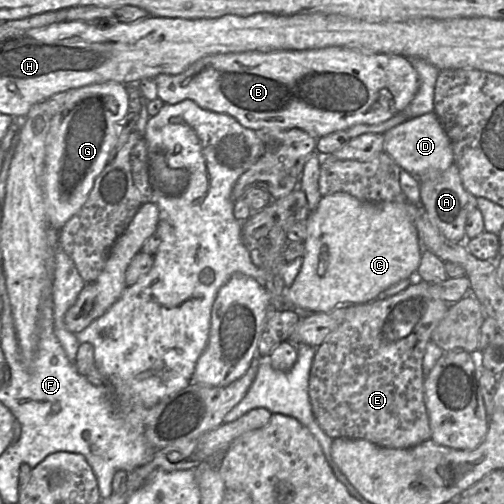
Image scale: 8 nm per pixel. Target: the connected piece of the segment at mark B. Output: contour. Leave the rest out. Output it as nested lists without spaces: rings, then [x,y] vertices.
[[[342,47],[212,54],[180,74],[159,74],[154,79],[158,98],[165,104],[190,99],[203,109],[230,115],[255,131],[299,128],[315,138],[358,124],[383,123],[402,112],[419,88],[410,59]]]

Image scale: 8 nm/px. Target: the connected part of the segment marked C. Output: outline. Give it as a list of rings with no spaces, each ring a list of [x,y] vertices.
[[[337,192],[321,198],[317,207],[312,210],[306,219],[307,238],[304,241],[305,252],[303,255],[303,264],[294,283],[288,289],[286,301],[293,305],[293,308],[303,308],[317,312],[329,312],[341,305],[362,304],[370,302],[382,295],[382,293],[398,283],[401,280],[410,278],[413,274],[417,274],[417,270],[421,261],[423,246],[420,242],[418,230],[415,225],[415,219],[418,213],[418,206],[408,201],[406,202],[364,202],[356,197],[346,193]]]

